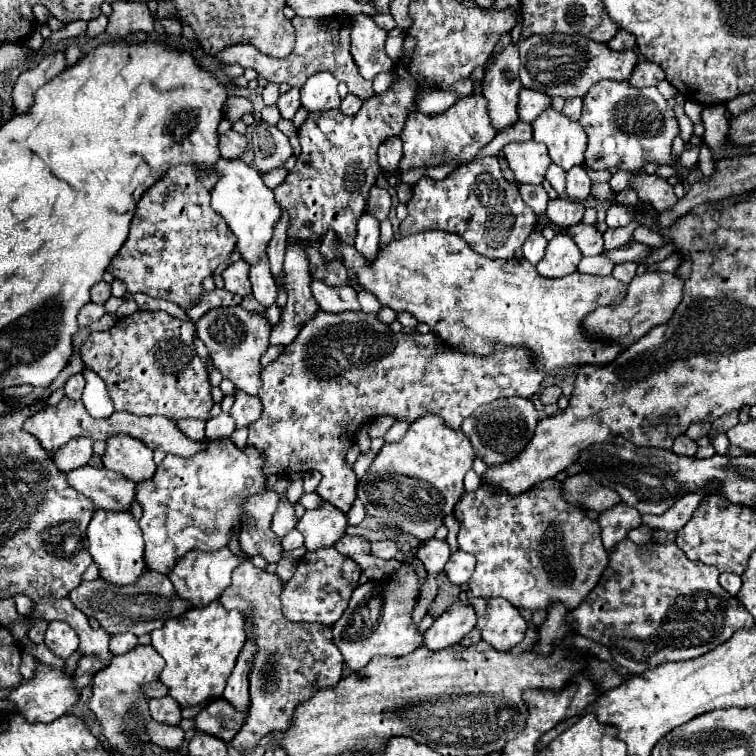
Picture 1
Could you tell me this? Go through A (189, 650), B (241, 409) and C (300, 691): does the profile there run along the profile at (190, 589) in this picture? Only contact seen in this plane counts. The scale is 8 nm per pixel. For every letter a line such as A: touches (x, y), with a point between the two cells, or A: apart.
A: touches (205, 605)
B: apart
C: touches (230, 578)

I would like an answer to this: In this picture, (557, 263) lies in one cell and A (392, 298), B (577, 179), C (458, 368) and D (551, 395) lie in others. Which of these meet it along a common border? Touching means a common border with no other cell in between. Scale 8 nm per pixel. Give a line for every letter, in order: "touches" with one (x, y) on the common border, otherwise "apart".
A: touches (552, 278)
B: apart
C: apart
D: apart

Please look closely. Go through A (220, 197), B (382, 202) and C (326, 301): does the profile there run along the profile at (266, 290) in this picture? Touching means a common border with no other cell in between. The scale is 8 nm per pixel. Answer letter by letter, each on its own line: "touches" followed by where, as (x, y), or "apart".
A: touches (258, 260)
B: apart
C: apart

